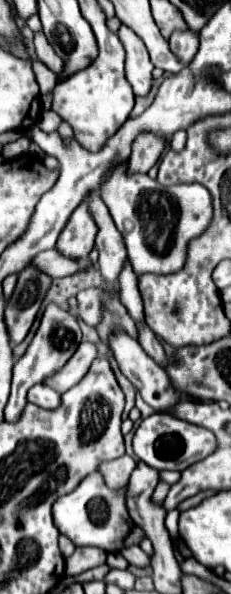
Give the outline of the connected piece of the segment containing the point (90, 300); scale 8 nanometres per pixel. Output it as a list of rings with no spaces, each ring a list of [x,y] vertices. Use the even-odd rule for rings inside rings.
[[[98,288],[94,290],[82,290],[78,292],[76,300],[76,318],[84,320],[88,326],[96,326],[102,316],[102,302],[100,302],[102,292]]]

